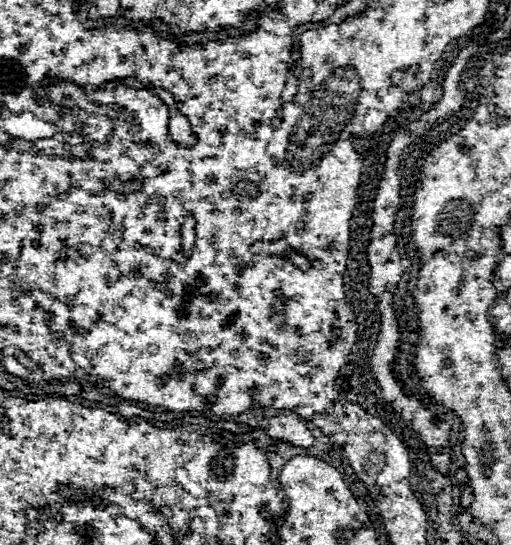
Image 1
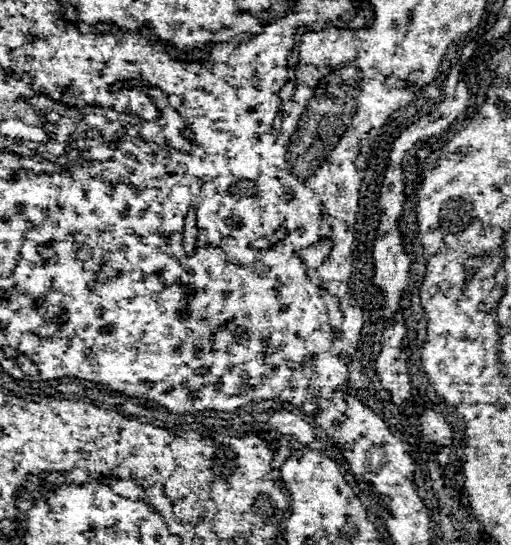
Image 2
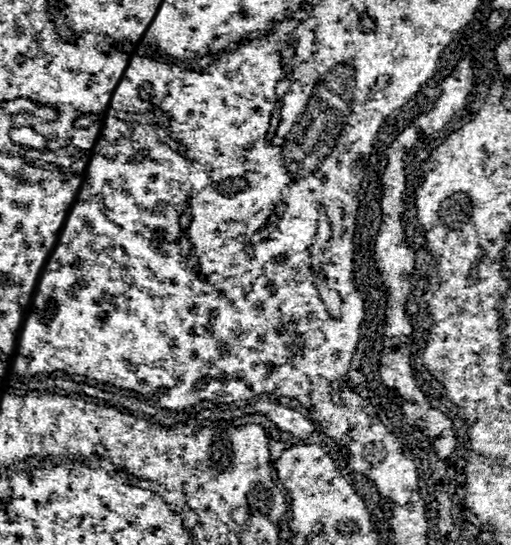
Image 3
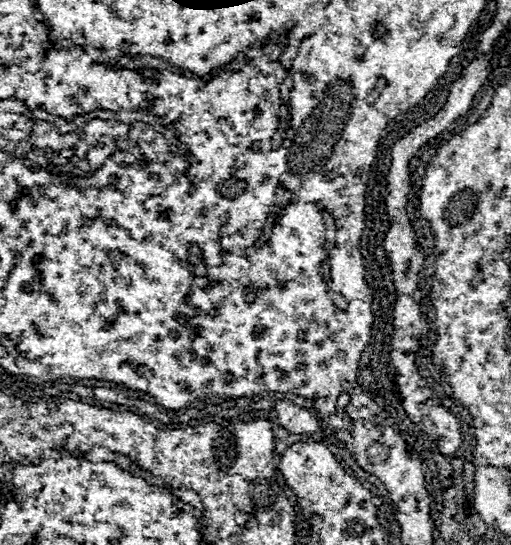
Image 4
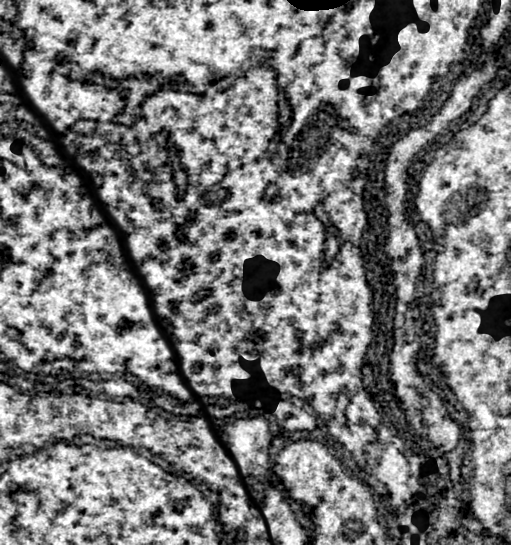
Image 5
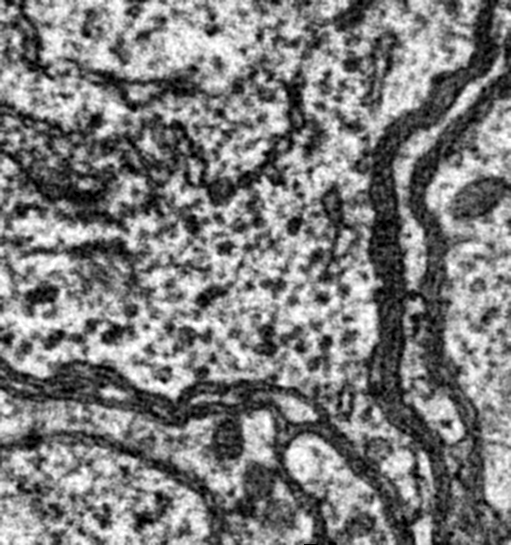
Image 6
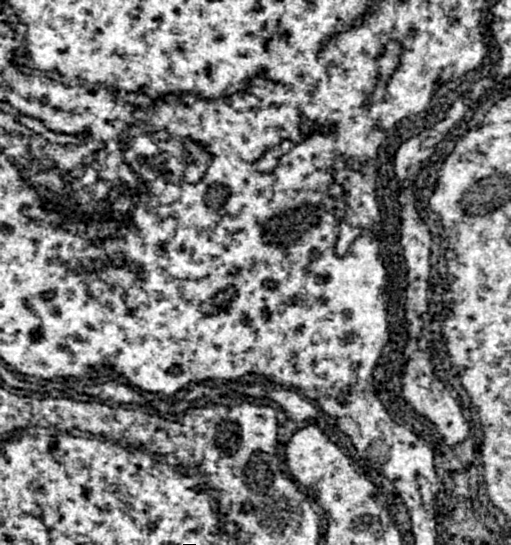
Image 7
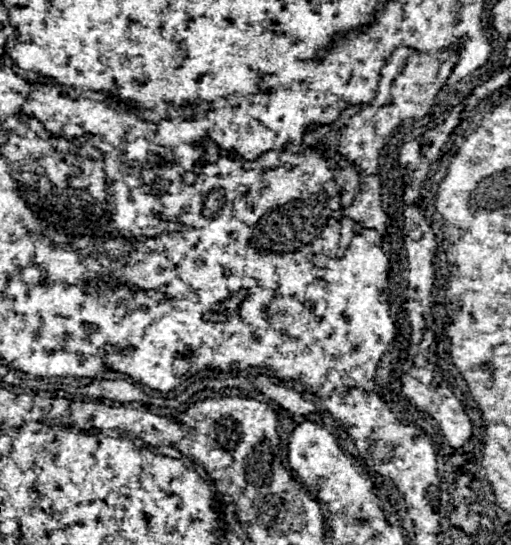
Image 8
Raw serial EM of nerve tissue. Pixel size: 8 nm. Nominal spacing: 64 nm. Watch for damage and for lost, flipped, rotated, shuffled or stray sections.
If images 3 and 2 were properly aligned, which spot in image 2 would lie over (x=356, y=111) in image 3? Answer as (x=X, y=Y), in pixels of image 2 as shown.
(x=359, y=113)

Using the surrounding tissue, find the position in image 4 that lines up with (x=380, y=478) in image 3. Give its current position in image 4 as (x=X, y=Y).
(x=383, y=479)

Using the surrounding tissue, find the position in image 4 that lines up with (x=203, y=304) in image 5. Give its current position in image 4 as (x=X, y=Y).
(x=214, y=298)

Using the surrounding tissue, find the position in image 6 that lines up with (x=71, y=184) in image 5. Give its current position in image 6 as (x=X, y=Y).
(x=56, y=193)

